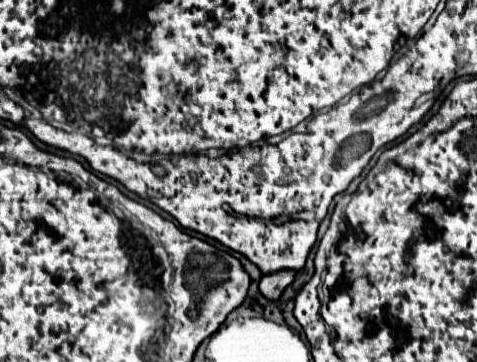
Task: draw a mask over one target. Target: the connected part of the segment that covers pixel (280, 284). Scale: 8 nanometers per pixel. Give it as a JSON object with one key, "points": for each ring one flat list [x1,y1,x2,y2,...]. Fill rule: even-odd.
{"points":[[273,272,271,276,263,276,259,280,259,290,267,300,279,300,283,290,293,282,295,272]]}

